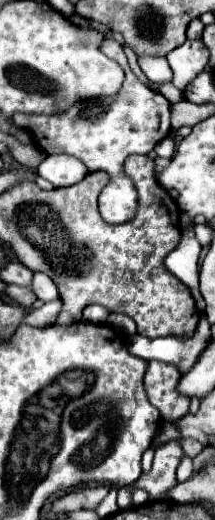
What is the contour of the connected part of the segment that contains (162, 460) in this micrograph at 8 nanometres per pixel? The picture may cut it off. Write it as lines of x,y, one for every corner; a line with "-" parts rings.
174,439
174,441
168,441
160,447
156,447
152,471
148,475
142,475
132,487
148,491
150,497
154,501
158,501
170,487
174,487
178,483
176,469
182,459
184,459
184,451
182,451
180,439

